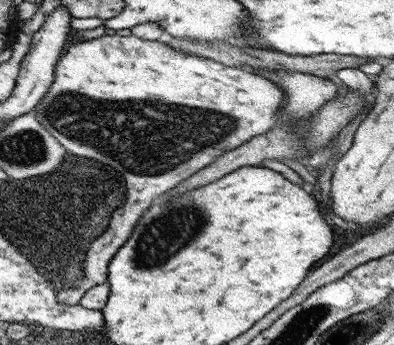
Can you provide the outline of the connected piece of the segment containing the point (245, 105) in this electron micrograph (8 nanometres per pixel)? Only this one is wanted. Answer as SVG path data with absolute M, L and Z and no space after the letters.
M116 34L105 35L100 39L93 39L91 41L77 41L68 49L59 55L57 63L55 65L54 79L51 87L47 93L43 95L43 99L35 105L35 114L37 114L37 121L45 127L45 129L59 141L59 143L66 149L67 152L75 154L77 156L84 157L95 161L97 163L107 163L111 165L113 169L123 173L125 181L127 181L127 201L120 205L115 210L115 215L109 223L107 230L100 235L87 250L87 257L85 264L83 264L83 278L67 288L61 288L56 293L57 302L66 305L75 306L80 303L80 299L95 285L101 285L101 283L108 283L108 265L111 258L121 249L122 245L129 239L132 231L145 210L151 207L154 199L163 196L165 192L171 188L181 184L183 180L189 176L193 176L199 169L204 169L207 165L211 165L215 158L221 156L223 152L238 148L247 143L251 138L264 134L269 131L275 125L279 123L279 109L283 109L283 105L287 103L287 95L283 92L283 89L279 87L279 84L275 84L273 80L265 79L261 75L253 75L253 73L247 73L247 71L241 71L239 68L234 68L222 63L217 63L213 59L207 59L207 57L199 57L199 55L183 55L181 51L173 49L167 45L167 41L164 39L157 41L145 41L129 35L129 37L120 37Z

